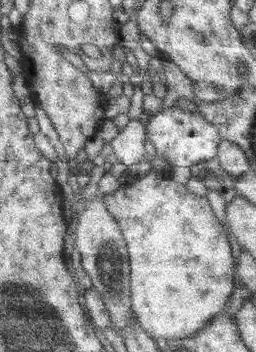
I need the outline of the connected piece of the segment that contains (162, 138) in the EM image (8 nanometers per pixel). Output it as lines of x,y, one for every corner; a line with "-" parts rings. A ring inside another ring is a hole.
174,105
150,117
152,120
148,124
147,138
154,146
156,154
166,160
167,168
173,166
186,168
218,158
223,135
198,109
195,113
184,112
182,108

